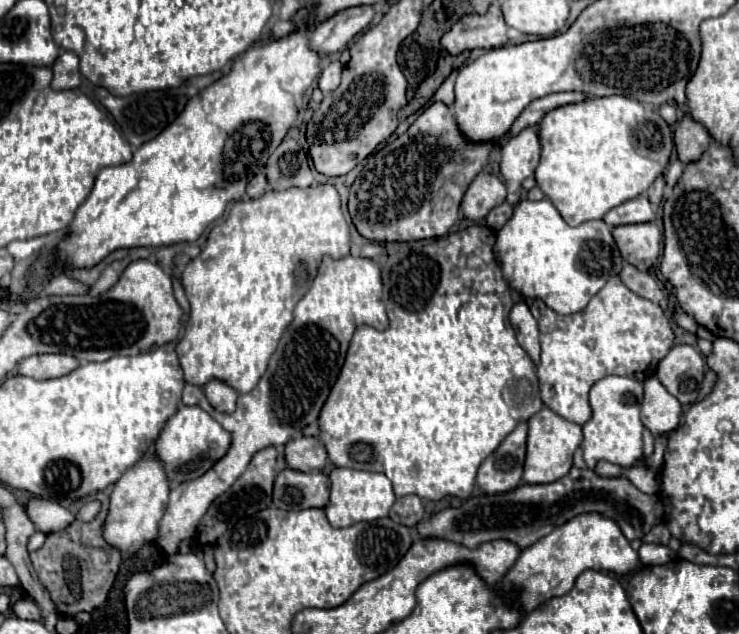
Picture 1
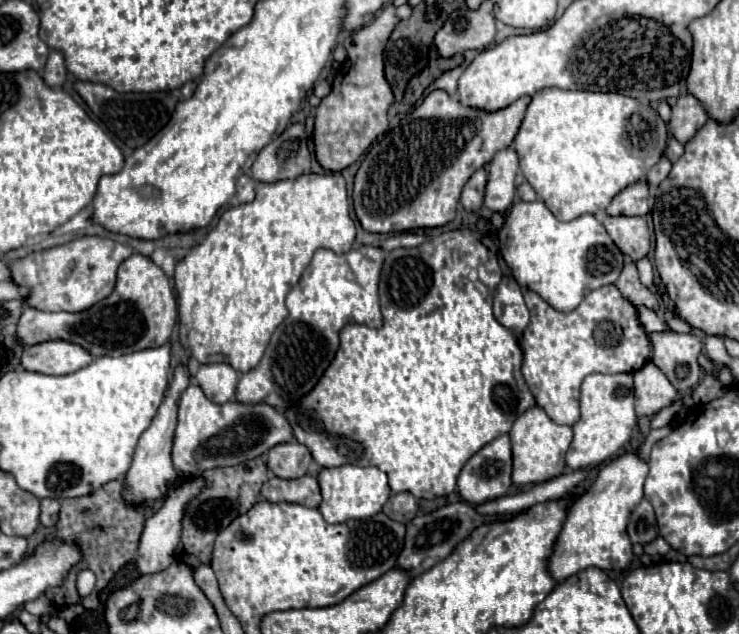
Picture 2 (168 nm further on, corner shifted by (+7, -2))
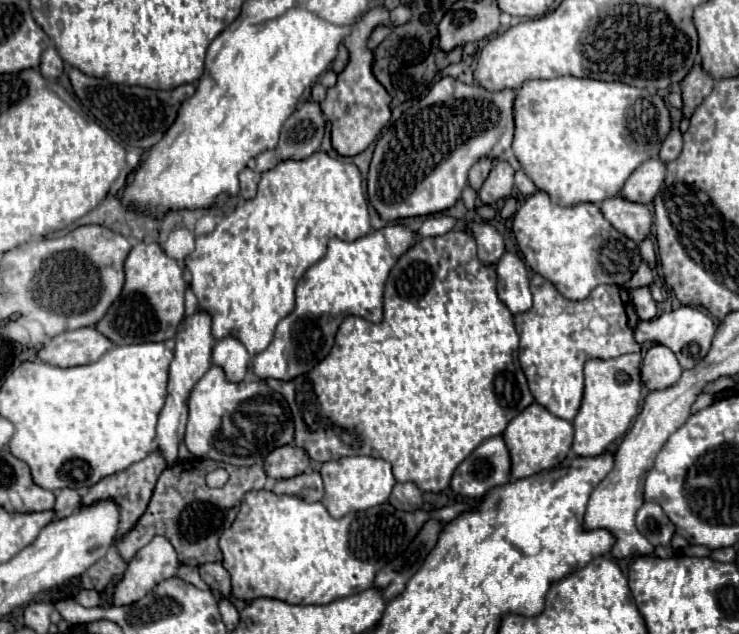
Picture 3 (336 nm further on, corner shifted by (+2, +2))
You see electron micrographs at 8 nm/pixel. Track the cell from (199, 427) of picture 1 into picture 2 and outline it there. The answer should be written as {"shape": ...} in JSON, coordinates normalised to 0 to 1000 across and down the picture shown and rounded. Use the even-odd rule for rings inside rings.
{"shape":[[[261,603],[242,631],[242,666],[234,694],[234,732],[242,751],[264,754],[294,735],[321,735],[356,719],[372,700],[396,697],[391,666],[364,637],[326,637],[321,631],[291,637]]]}

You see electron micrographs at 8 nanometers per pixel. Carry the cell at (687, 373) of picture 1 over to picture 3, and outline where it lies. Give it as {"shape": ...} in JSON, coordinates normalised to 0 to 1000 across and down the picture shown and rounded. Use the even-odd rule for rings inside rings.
{"shape":[[[920,483],[917,489],[899,492],[896,498],[885,502],[885,505],[866,508],[861,524],[858,524],[858,533],[866,543],[869,539],[888,539],[888,543],[904,546],[915,558],[920,577],[926,584],[936,584],[958,558],[966,527],[969,527],[969,508],[966,508],[966,502],[961,502],[955,495],[955,489],[936,486],[936,483]]]}

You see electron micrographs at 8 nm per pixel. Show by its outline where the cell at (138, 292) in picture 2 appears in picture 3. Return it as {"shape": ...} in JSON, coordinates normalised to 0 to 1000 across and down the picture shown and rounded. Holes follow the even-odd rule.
{"shape":[[[187,382],[168,416],[171,448],[157,476],[146,486],[127,517],[157,546],[189,539],[222,539],[238,530],[241,508],[249,498],[252,445],[238,410],[227,407],[211,382]]]}

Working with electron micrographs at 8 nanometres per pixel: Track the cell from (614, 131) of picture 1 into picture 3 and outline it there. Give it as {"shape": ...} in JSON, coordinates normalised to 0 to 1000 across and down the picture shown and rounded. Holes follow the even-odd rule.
{"shape":[[[758,120],[747,126],[714,126],[698,145],[696,164],[698,211],[693,237],[706,268],[739,303],[750,322],[779,325],[785,319],[812,322],[839,306],[850,278],[874,252],[890,246],[899,218],[907,208],[907,180],[899,158],[882,145],[836,129],[812,129],[798,123]]]}

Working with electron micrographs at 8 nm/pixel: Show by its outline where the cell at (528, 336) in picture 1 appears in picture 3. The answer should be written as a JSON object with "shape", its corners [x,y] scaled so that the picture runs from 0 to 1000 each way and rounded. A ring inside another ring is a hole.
{"shape":[[[685,397],[674,410],[674,470],[693,495],[706,495],[720,486],[720,464],[714,454],[714,429],[701,401]]]}

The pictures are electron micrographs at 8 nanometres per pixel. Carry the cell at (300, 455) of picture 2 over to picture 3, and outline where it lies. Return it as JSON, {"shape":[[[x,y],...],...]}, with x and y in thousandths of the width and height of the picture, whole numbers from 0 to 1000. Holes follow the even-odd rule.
{"shape":[[[395,700],[379,703],[371,713],[365,713],[365,719],[360,719],[357,726],[357,738],[360,748],[379,757],[379,754],[395,754],[409,748],[414,738],[419,735],[419,722],[417,716]]]}

